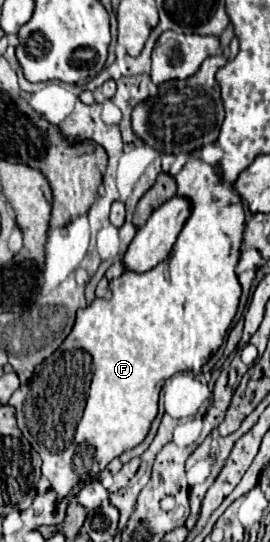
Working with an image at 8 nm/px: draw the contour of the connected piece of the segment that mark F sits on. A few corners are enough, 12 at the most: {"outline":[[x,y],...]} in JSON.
{"outline":[[184,166],[156,268],[110,280],[30,380],[58,500],[142,444],[236,316],[244,206]]}

